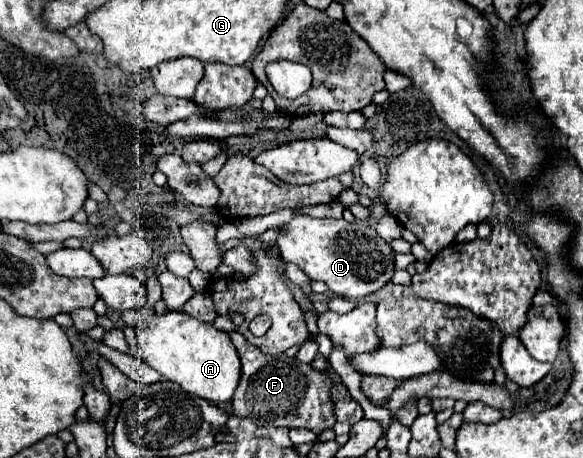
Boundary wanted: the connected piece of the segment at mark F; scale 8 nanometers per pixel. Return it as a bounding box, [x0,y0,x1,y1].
[230,332,336,434]

